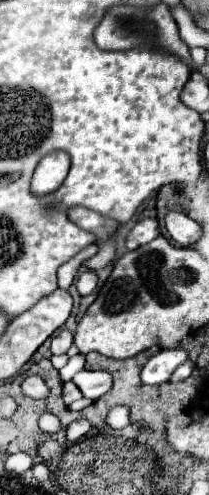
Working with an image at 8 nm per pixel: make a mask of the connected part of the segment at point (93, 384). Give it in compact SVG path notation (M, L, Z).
M79 371L73 377L73 383L81 389L81 393L91 399L97 401L101 395L105 395L111 389L111 375L107 371Z

